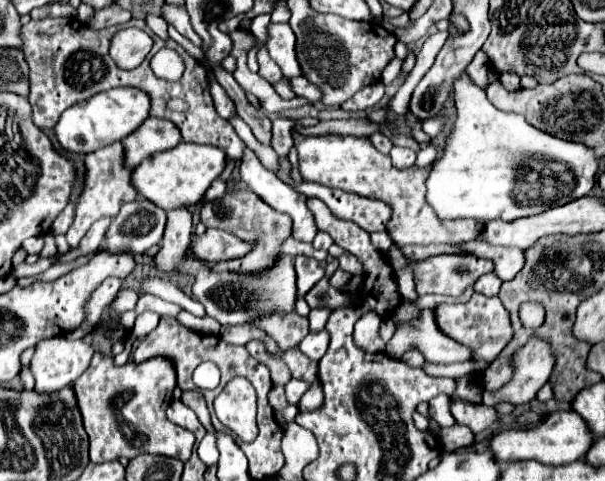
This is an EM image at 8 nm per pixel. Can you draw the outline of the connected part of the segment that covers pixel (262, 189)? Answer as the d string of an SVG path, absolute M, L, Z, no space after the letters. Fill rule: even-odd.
M245 147L245 151L243 151L243 159L241 159L241 163L239 163L239 175L241 175L241 179L247 183L247 187L249 187L255 195L259 195L269 207L273 207L275 211L287 213L287 215L293 219L293 231L291 231L291 237L293 237L293 239L305 241L305 243L311 243L311 241L313 241L313 237L317 235L317 227L315 227L313 215L311 215L311 211L309 211L309 207L307 207L307 195L295 191L291 185L283 183L277 175L273 175L271 171L267 171L267 169L259 163L257 155L253 153L253 149L249 149L249 147Z

